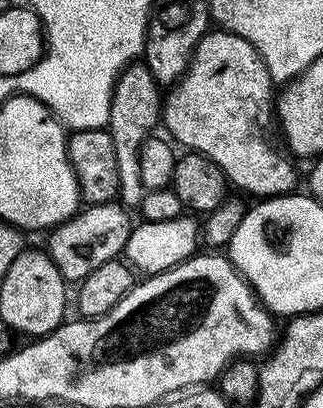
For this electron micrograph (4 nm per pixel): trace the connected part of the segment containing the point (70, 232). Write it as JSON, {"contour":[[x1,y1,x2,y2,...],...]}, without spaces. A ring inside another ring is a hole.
{"contour":[[114,200,87,205,45,235,45,252,67,283,82,283,96,268,115,261,125,251,132,229,132,221,126,214,129,214,127,207]]}

